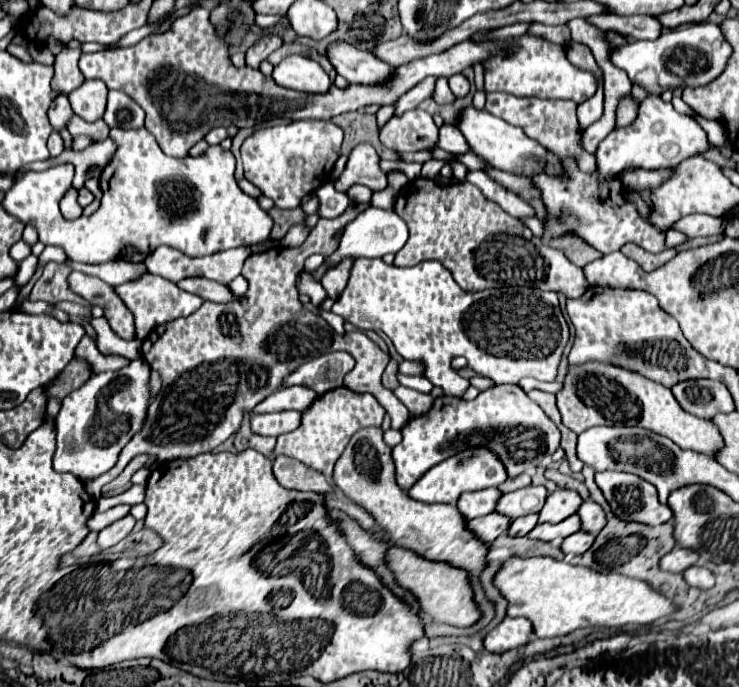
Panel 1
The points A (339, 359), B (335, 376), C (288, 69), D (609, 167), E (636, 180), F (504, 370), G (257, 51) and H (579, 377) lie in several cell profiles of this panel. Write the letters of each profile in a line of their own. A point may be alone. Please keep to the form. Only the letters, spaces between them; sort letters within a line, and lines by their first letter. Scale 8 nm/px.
A B
C
D
E
F
G
H

